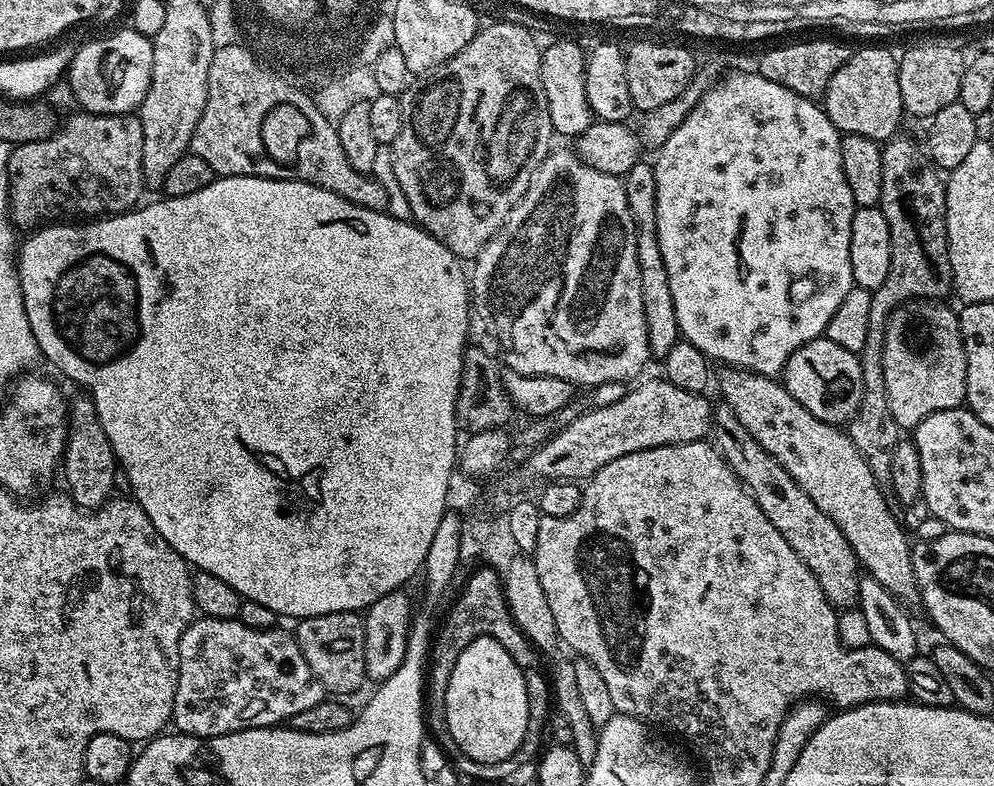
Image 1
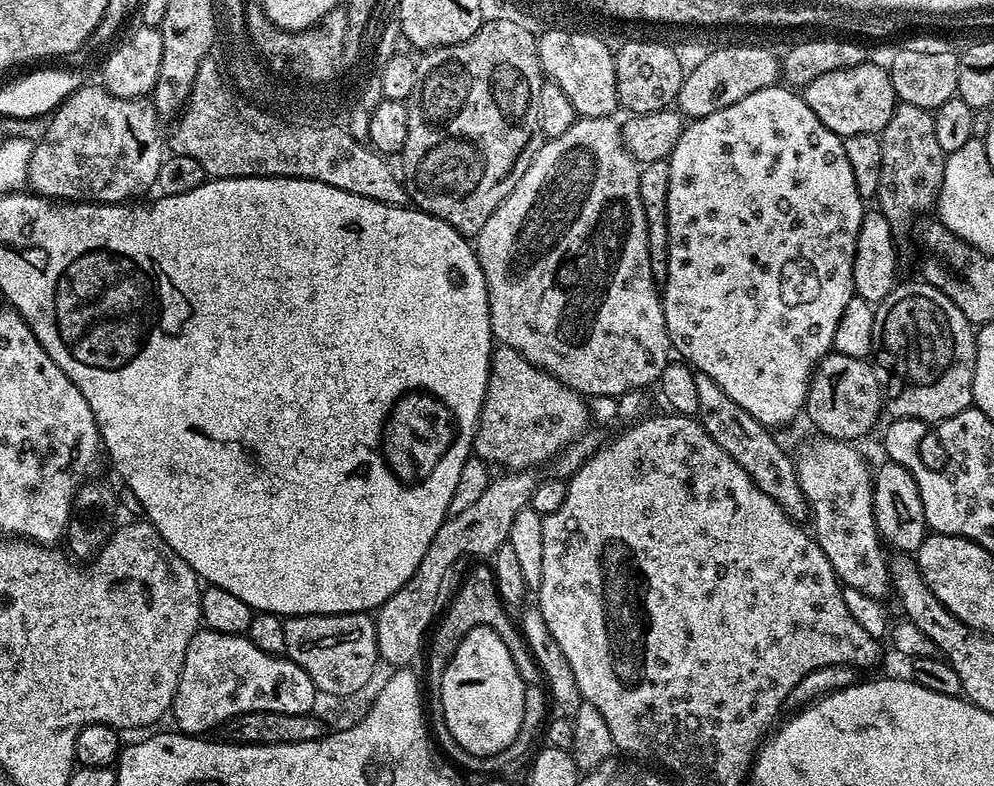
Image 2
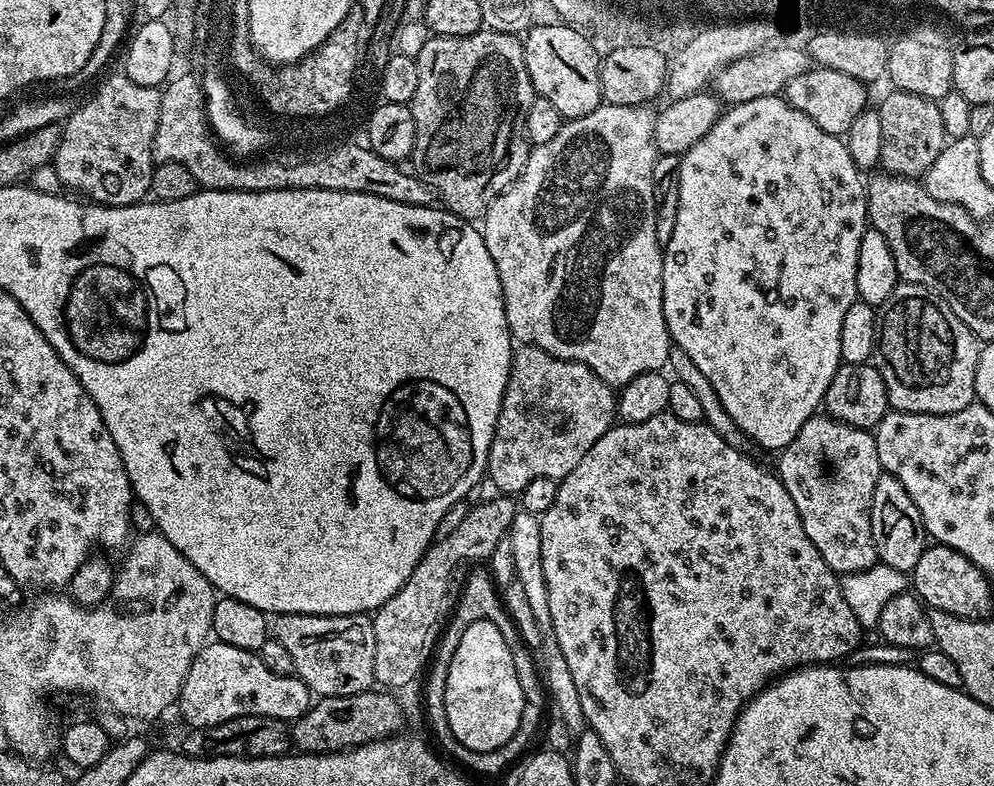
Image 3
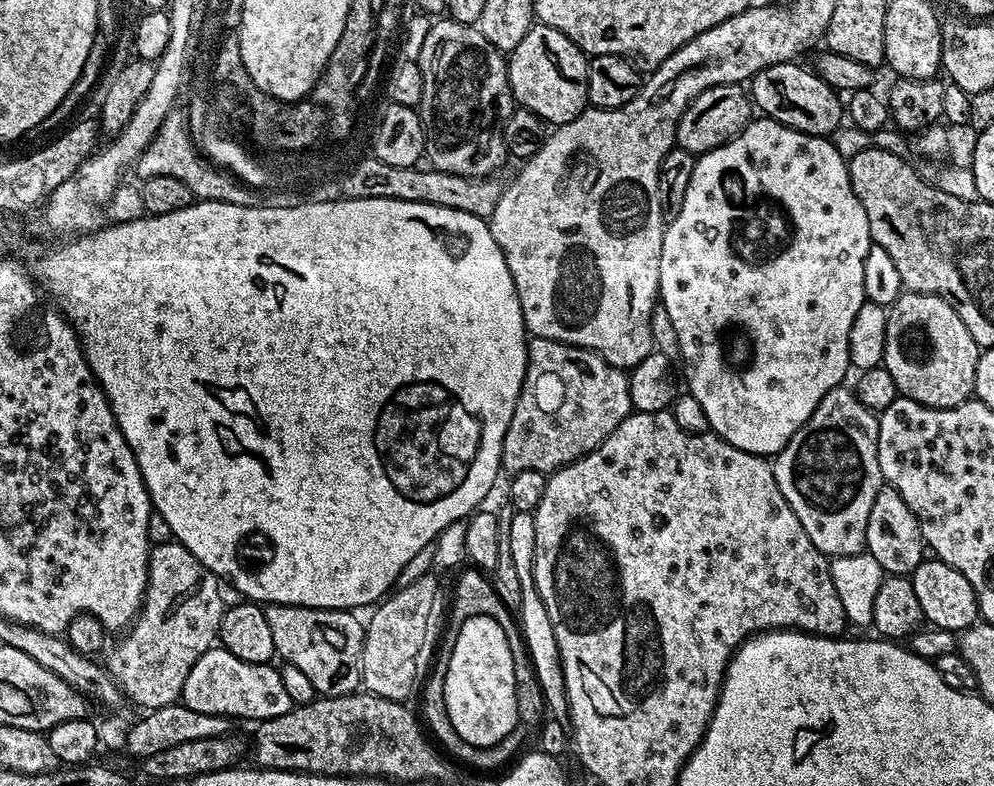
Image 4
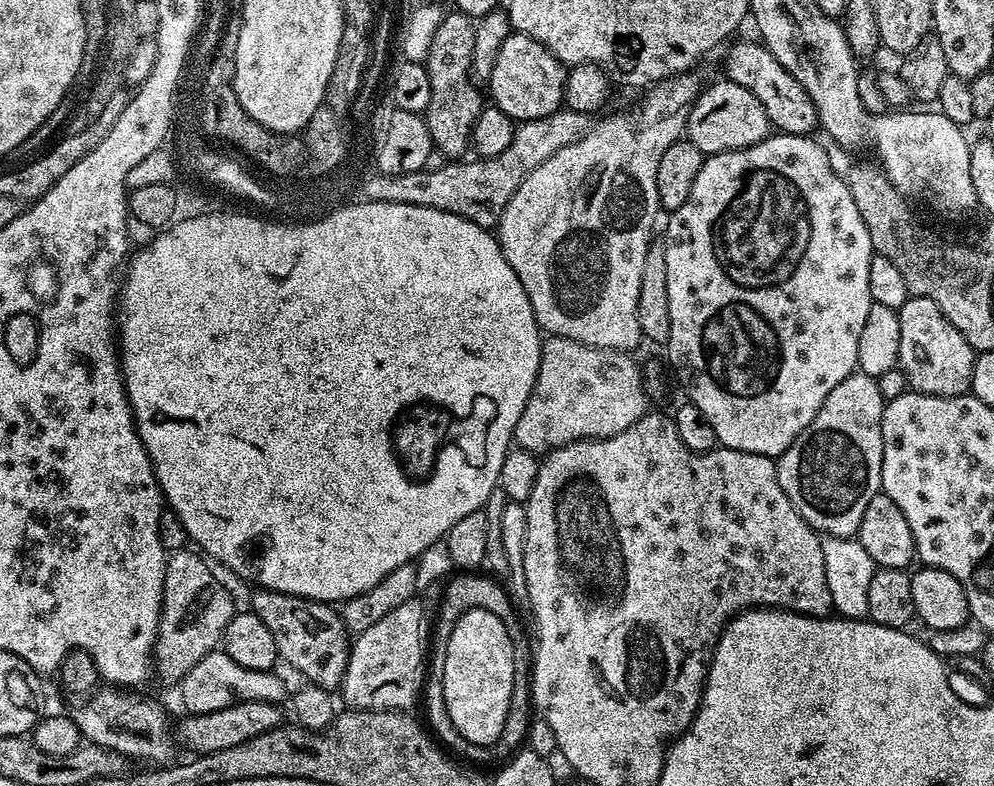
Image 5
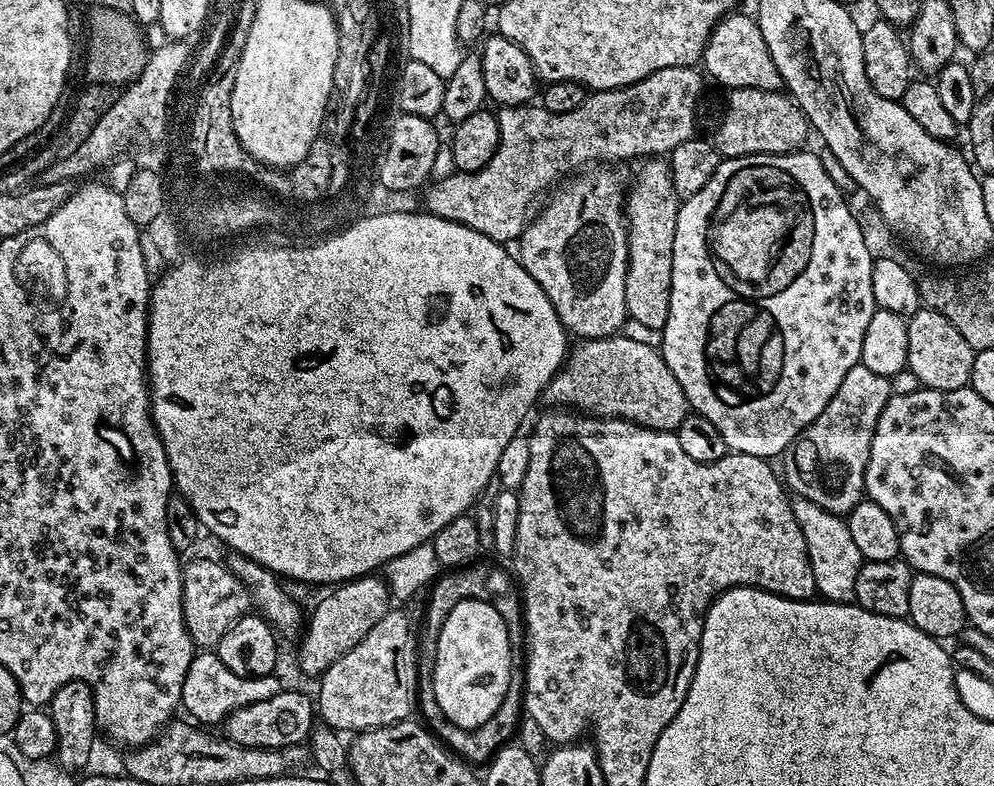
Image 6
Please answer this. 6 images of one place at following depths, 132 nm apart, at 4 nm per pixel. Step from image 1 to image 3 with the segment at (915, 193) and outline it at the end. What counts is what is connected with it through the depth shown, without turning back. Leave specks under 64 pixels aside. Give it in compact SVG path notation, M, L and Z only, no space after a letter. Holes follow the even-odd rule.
M899 90L889 93L889 96L878 104L882 118L882 154L879 167L893 176L923 177L946 145L940 105L935 100L918 98L918 94Z

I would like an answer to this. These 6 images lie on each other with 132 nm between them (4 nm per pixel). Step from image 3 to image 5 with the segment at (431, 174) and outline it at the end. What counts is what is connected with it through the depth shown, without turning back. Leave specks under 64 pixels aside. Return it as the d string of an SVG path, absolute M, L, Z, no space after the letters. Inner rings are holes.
M452 10L442 16L441 24L430 42L426 59L430 74L430 106L426 119L435 151L441 152L445 158L460 158L464 151L469 151L476 119L486 107L485 97L484 100L480 97L480 92L476 89L479 87L470 75L475 33L473 17L463 16L461 12Z

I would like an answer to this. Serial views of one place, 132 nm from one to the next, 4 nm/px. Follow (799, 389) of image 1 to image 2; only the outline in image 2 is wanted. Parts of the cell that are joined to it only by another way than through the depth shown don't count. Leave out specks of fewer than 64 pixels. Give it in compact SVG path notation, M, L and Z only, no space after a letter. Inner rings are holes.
M835 350L829 352L818 361L808 381L806 416L807 412L819 435L859 441L859 436L866 435L882 416L882 393L875 367L868 360L850 358Z

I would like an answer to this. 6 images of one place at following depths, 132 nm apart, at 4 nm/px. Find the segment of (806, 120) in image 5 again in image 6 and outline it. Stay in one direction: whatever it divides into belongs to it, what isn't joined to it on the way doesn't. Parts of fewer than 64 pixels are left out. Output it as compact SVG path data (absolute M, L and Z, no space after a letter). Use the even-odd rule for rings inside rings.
M729 14L713 28L708 45L704 48L702 68L705 73L709 72L720 84L725 84L725 89L734 88L757 88L763 92L778 92L784 88L782 74L778 74L778 66L774 66L774 58L770 58L770 50L766 46L766 38L762 38L760 25L751 15L736 16Z

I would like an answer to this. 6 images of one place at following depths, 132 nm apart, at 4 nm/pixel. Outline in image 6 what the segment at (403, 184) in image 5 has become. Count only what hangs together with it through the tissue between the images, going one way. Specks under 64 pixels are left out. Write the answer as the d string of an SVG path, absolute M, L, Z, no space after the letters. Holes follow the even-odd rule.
M692 66L654 70L654 74L624 88L606 88L585 95L582 106L578 106L578 110L570 110L570 114L550 114L539 106L501 107L496 112L500 141L494 158L490 158L490 162L486 162L486 166L477 172L453 171L451 176L429 183L423 189L423 207L433 216L470 226L470 230L478 230L478 234L486 234L486 238L499 244L507 245L508 240L519 241L525 226L530 223L528 207L532 199L539 192L547 193L557 181L569 175L567 172L571 168L579 164L592 166L595 160L628 160L631 156L656 158L672 152L674 146L693 139L696 103L700 100L701 73L696 71Z

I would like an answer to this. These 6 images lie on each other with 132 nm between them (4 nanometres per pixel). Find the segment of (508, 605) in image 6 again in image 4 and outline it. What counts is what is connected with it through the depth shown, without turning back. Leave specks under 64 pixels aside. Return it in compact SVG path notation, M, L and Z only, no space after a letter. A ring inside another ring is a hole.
M468 566L468 569L456 580L456 589L452 592L452 609L448 612L448 625L442 628L442 631L439 633L438 643L428 669L428 675L422 684L422 693L424 692L424 716L422 712L422 720L426 725L427 731L437 741L440 739L462 763L469 764L472 768L501 767L500 769L503 769L525 747L525 745L523 746L524 739L530 735L530 729L524 724L516 724L514 730L510 730L510 734L506 734L506 738L502 738L502 742L498 742L489 748L476 748L473 744L467 744L454 730L454 726L448 717L446 702L444 701L444 675L450 666L452 640L458 638L460 624L466 622L470 616L492 616L494 622L498 622L502 626L502 630L506 634L506 642L510 642L510 650L512 651L514 666L517 670L526 670L531 667L531 660L528 657L528 651L524 645L524 636L520 633L517 617L505 606L502 598L498 598L496 588L492 585L491 579L483 571Z

